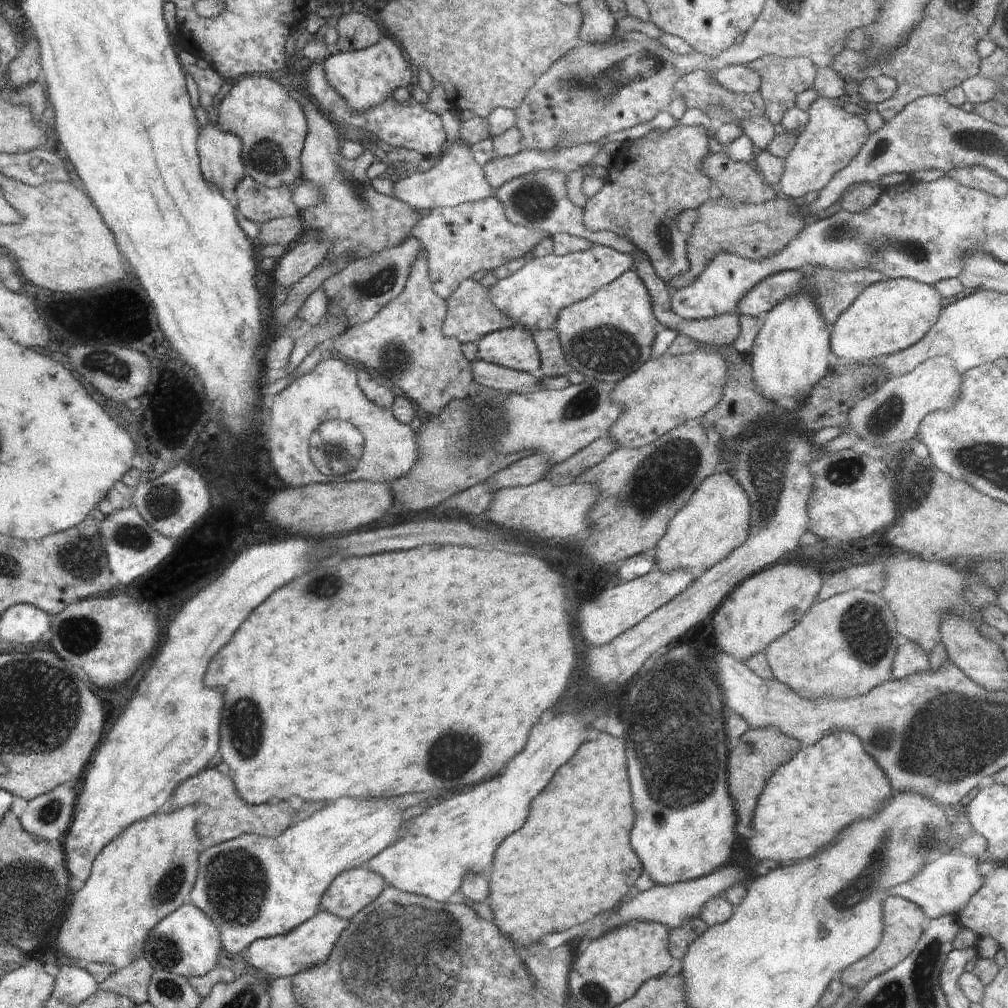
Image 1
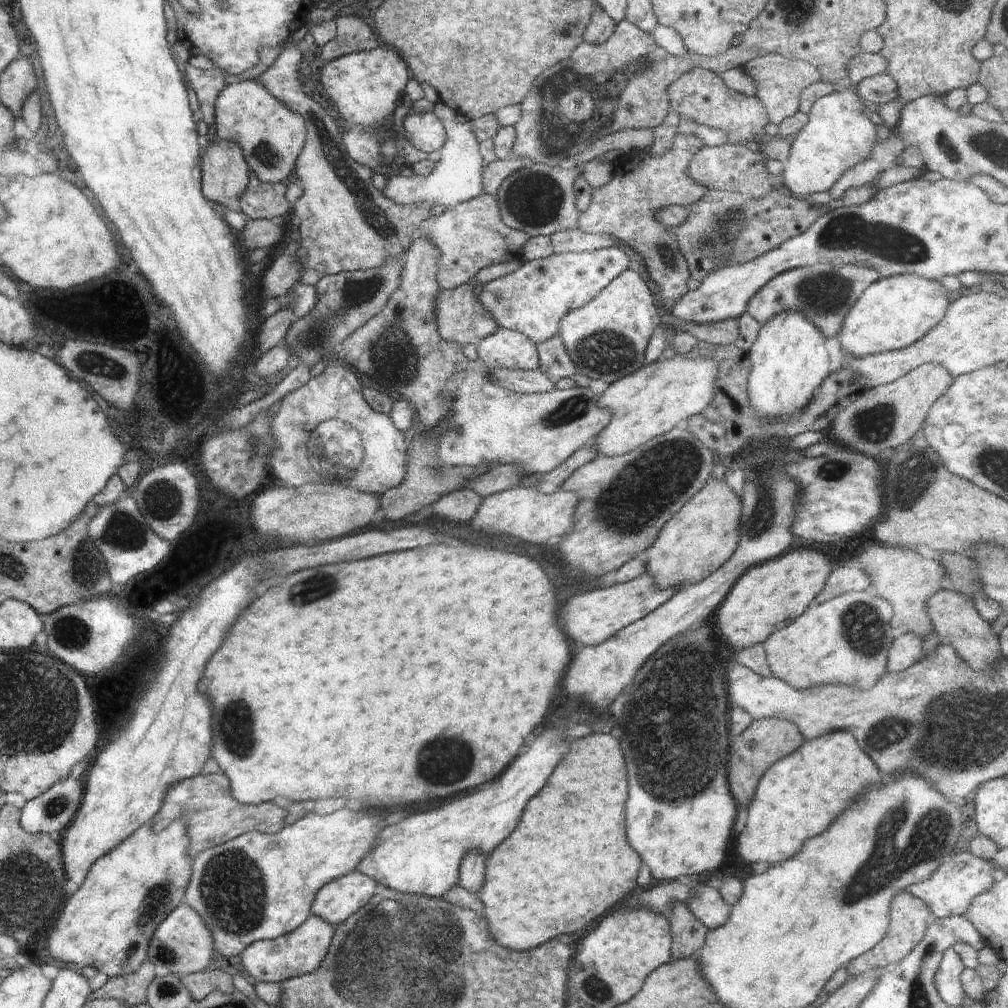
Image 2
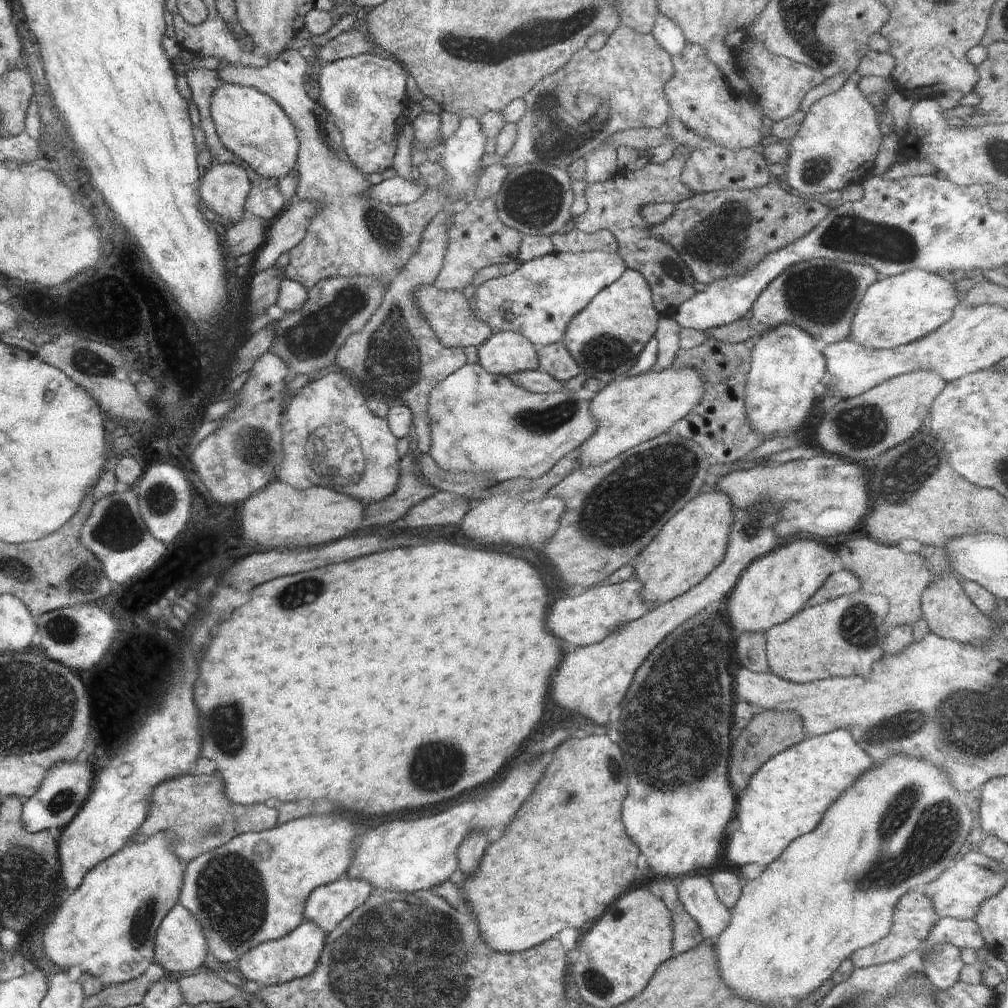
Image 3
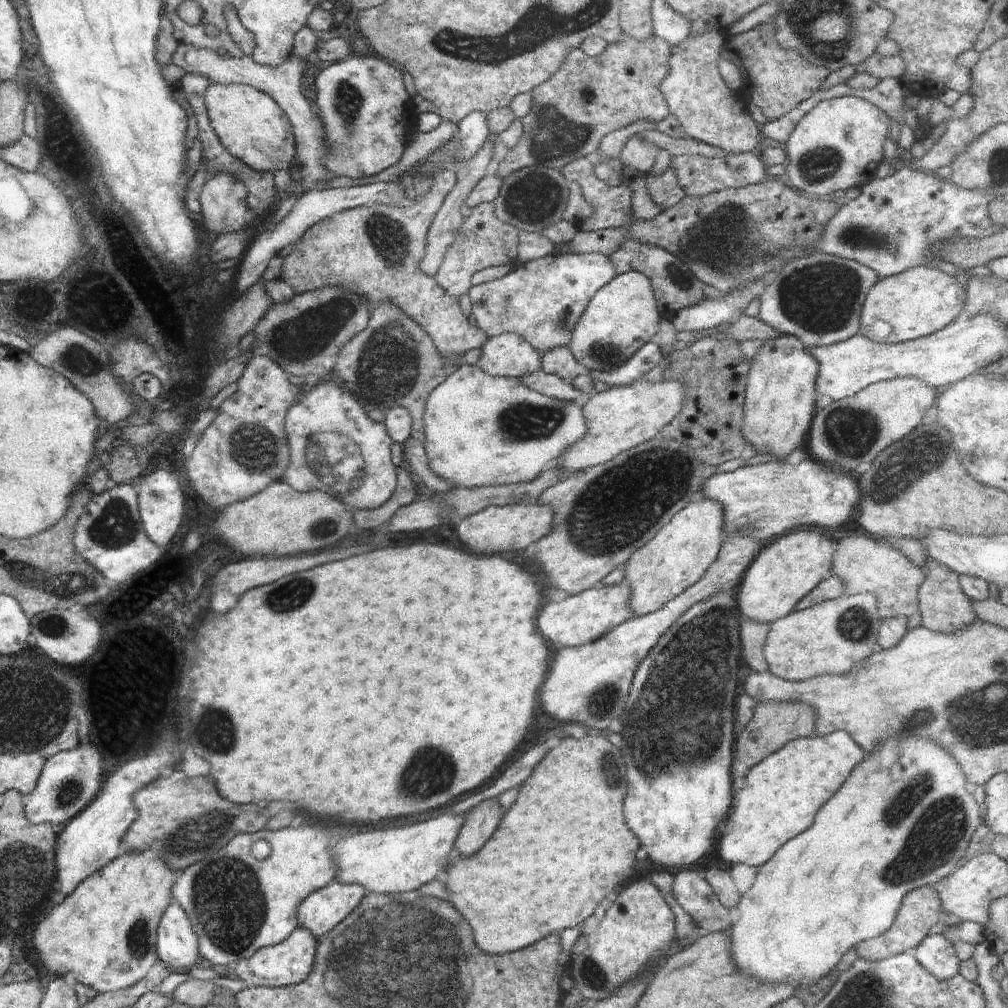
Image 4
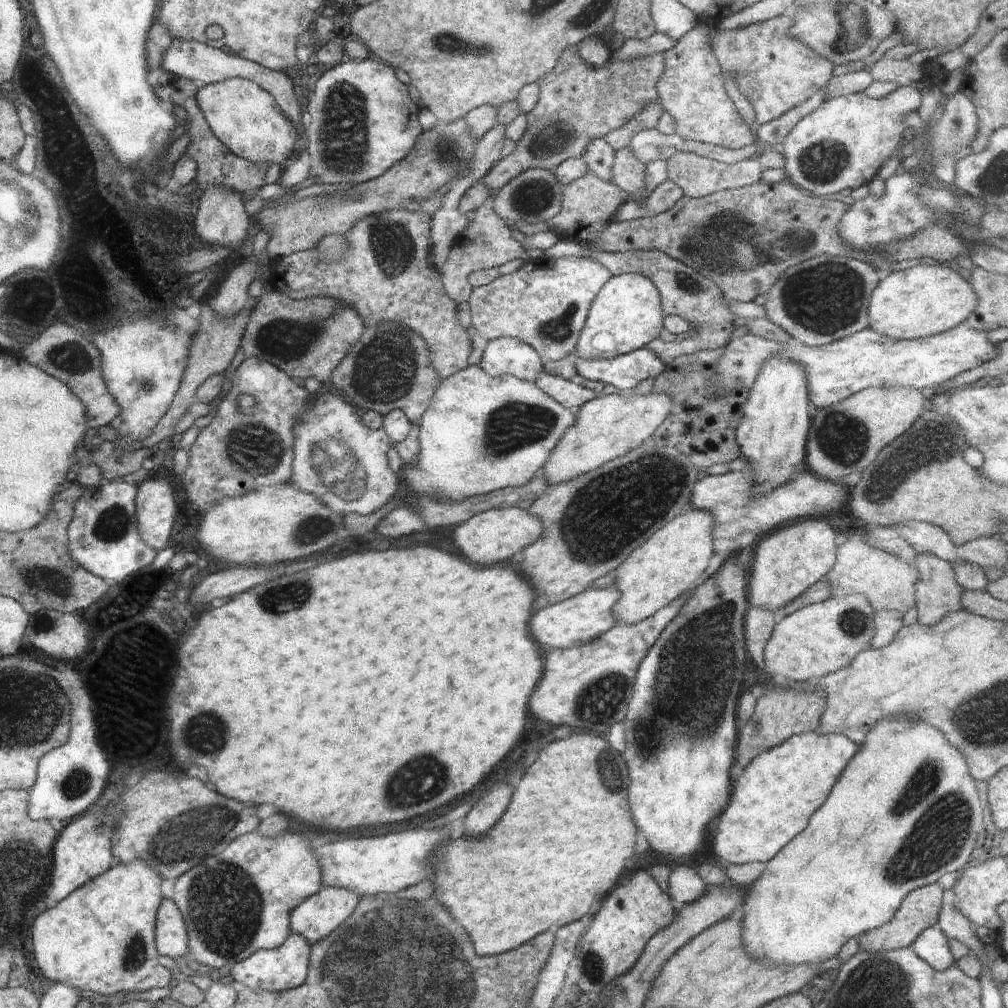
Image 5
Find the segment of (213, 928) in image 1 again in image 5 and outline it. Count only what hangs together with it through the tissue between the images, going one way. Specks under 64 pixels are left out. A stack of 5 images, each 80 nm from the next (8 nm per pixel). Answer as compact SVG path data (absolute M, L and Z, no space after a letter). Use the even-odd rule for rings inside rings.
M164 898L157 912L156 945L162 956L176 960L189 951L189 933L185 917L174 899Z

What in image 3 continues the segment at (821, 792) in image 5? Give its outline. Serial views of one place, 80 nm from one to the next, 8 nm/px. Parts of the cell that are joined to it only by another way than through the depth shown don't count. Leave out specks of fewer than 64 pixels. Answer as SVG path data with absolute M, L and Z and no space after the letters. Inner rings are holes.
M836 729L823 735L809 735L798 744L793 744L790 748L775 754L760 766L750 777L746 788L736 796L737 808L734 819L738 828L726 836L728 840L726 858L732 864L742 867L769 865L795 838L814 830L826 809L829 809L829 806L872 765L873 760L854 740L853 734L846 729Z

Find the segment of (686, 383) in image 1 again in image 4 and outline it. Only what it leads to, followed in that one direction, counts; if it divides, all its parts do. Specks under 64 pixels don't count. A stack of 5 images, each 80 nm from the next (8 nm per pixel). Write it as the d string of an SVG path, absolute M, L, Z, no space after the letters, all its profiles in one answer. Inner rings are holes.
M668 378L660 382L638 380L630 386L611 386L604 392L594 392L582 408L588 428L584 438L574 442L574 446L570 444L570 448L566 448L559 457L565 473L563 476L605 464L618 454L658 437L660 430L682 412L686 383Z

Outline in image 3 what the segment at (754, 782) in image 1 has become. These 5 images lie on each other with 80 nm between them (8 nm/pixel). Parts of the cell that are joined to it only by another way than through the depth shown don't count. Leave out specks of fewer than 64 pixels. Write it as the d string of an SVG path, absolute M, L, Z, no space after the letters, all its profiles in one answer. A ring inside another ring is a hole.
M762 709L750 722L741 728L740 735L730 744L730 753L726 758L729 766L729 783L731 788L740 795L746 788L750 777L775 754L798 744L808 736L803 725L803 718L796 711L777 711Z

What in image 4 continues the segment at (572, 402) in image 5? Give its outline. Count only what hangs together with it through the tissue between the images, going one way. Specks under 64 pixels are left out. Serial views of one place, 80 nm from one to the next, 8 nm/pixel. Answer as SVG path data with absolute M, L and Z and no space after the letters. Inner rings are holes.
M542 370L524 375L520 380L535 392L559 400L575 400L580 394L580 391L576 390L571 383L554 374L546 374Z

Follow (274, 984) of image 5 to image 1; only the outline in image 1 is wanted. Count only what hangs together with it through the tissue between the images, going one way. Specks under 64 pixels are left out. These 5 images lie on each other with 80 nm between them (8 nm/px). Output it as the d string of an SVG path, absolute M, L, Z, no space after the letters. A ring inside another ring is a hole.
M319 910L304 925L300 925L290 933L254 941L248 948L246 964L250 970L259 971L270 981L278 977L291 977L296 973L317 967L329 960L332 947L348 923L349 921Z

